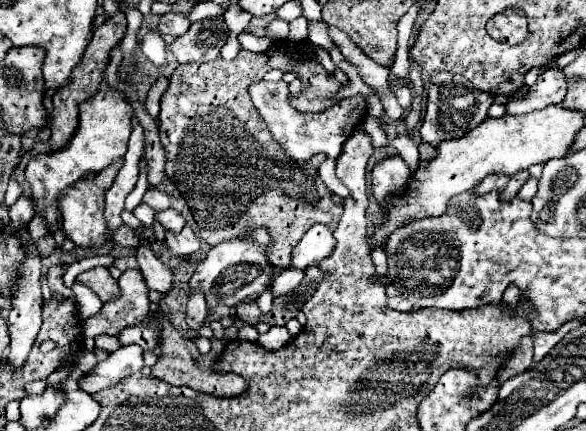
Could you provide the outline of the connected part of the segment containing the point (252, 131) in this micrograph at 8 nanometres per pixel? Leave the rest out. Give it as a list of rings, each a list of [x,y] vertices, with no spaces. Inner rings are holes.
[[[274,41],[266,53],[256,55],[242,49],[234,61],[226,61],[218,57],[216,61],[210,63],[178,65],[170,75],[168,89],[160,99],[158,129],[160,129],[160,143],[166,151],[166,175],[186,199],[194,215],[194,221],[198,225],[200,237],[208,245],[218,245],[224,239],[246,235],[250,229],[268,227],[274,239],[268,257],[272,259],[274,267],[288,269],[292,259],[292,249],[298,245],[304,233],[314,223],[324,223],[330,231],[334,231],[344,207],[332,199],[332,191],[322,183],[318,175],[318,167],[326,155],[314,155],[304,163],[296,163],[294,159],[288,159],[286,151],[272,137],[272,133],[266,131],[266,123],[256,113],[248,95],[248,87],[262,81],[262,77],[270,69],[280,69],[280,71],[294,69],[294,73],[300,77],[304,89],[300,89],[298,95],[291,95],[290,104],[301,112],[324,111],[340,101],[334,97],[340,85],[332,81],[326,69],[316,61],[314,49],[304,45],[294,45],[288,41]]]

